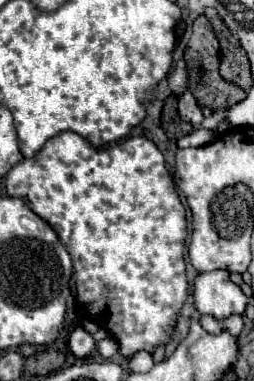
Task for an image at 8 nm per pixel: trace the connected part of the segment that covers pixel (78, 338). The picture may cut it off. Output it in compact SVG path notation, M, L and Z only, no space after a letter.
M76 327L72 331L72 335L70 335L70 351L76 357L80 357L80 359L88 357L94 351L94 347L96 347L96 341L84 327Z

